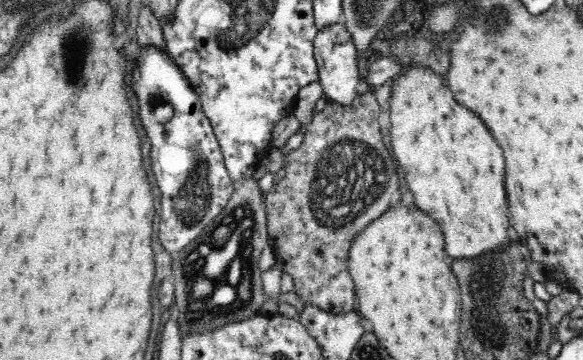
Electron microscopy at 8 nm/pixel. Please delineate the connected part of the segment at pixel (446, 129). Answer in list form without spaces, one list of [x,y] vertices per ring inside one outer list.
[[[420,64],[405,66],[392,79],[389,103],[393,154],[413,192],[414,204],[443,226],[447,254],[451,258],[473,258],[497,246],[505,248],[509,242],[509,210],[503,182],[505,158],[485,122],[455,100],[439,74]]]

